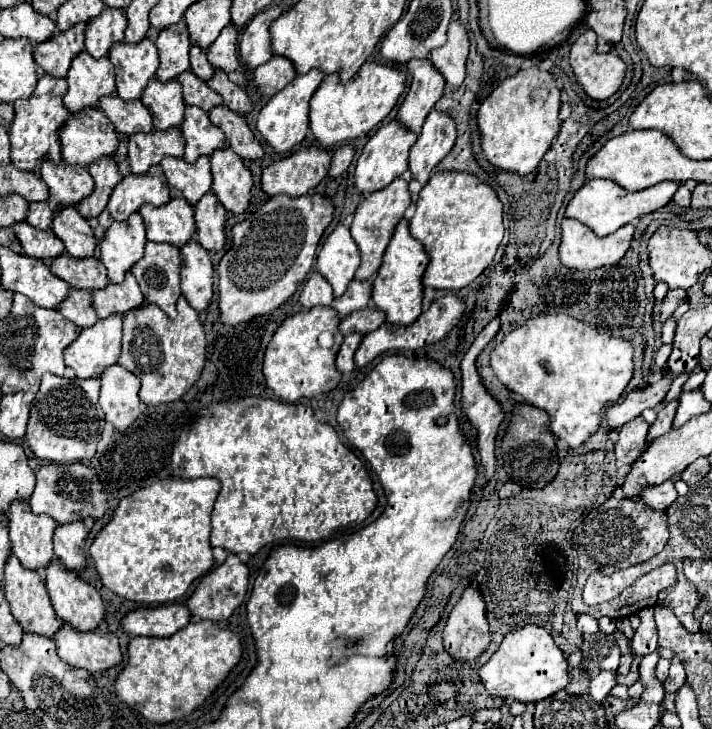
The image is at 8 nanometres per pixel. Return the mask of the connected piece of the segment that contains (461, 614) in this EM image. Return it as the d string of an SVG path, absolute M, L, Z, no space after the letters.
M472 584L466 586L460 600L452 608L444 628L444 648L460 660L478 658L490 644L486 600Z

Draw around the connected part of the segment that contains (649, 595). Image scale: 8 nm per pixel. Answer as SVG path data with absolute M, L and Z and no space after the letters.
M672 564L660 566L642 576L640 580L636 580L636 584L628 586L620 596L604 604L600 612L604 612L604 616L614 620L638 614L642 608L648 608L650 604L654 606L658 592L672 586L674 582L676 582L676 568Z

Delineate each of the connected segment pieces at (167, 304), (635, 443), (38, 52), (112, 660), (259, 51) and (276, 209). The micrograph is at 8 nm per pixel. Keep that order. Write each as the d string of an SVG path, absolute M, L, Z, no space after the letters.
M146 242L144 256L132 266L144 298L160 306L170 318L176 316L180 290L180 254L172 244Z
M642 416L626 422L620 428L620 438L616 442L616 466L618 468L638 460L638 456L646 448L646 432L648 432L648 424Z
M74 24L72 28L50 36L34 46L34 60L52 76L66 76L72 56L84 50L86 24Z
M62 622L52 640L56 642L58 656L76 668L88 670L90 674L104 672L122 662L118 638L102 628L80 632L72 624Z
M276 6L260 12L252 18L252 22L242 30L240 38L240 60L248 70L256 70L262 66L262 62L268 62L272 58L270 52L270 34L268 26L272 20L276 20L288 6Z
M320 194L298 198L274 196L250 218L232 228L230 248L218 264L218 310L220 322L240 326L256 316L282 306L312 268L322 232L332 222L334 206Z

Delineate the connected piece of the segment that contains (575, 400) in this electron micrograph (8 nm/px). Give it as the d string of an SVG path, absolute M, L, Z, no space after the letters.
M548 314L512 330L490 354L490 366L508 390L548 412L556 438L568 442L570 448L580 448L600 426L602 410L616 402L628 386L632 346L626 340L596 332L576 318Z

